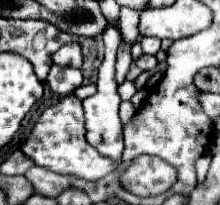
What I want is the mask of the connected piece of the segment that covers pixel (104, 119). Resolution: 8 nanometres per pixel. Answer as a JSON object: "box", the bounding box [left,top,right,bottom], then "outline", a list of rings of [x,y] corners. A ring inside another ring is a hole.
{"box":[83,23,123,161],"outline":[[[107,23],[103,31],[103,43],[105,43],[105,59],[99,67],[99,81],[97,81],[97,93],[89,99],[83,101],[85,109],[85,131],[87,131],[87,141],[105,157],[119,161],[123,153],[123,133],[121,133],[121,119],[119,119],[119,93],[117,93],[117,83],[115,83],[115,53],[121,41],[119,27],[115,23]]]}

